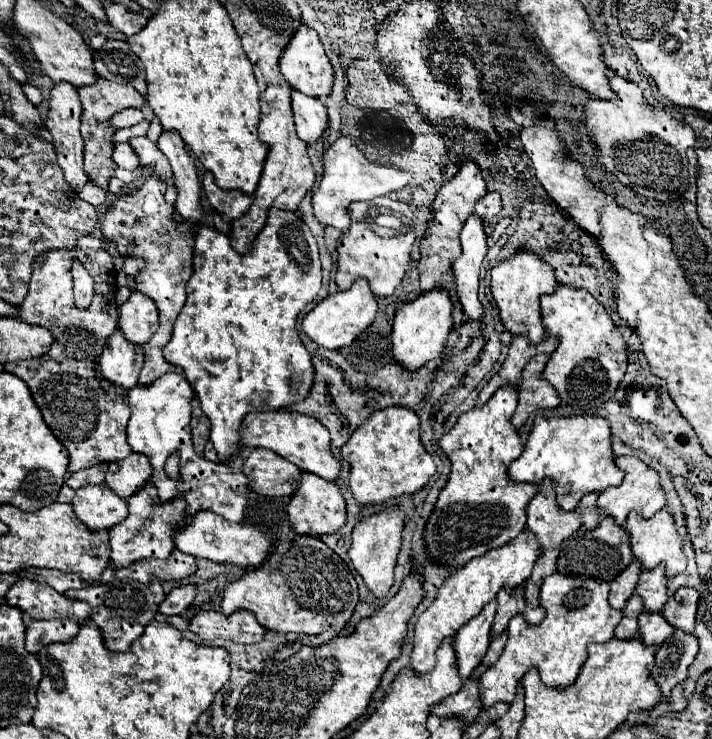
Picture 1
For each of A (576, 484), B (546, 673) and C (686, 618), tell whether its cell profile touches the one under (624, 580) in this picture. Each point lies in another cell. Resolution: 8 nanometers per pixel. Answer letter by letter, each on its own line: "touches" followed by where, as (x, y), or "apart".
A: apart
B: touches (608, 601)
C: apart

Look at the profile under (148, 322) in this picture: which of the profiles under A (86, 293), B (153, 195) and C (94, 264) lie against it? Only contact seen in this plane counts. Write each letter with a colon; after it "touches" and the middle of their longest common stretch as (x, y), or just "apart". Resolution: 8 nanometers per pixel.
A: apart
B: touches (155, 305)
C: touches (118, 317)

